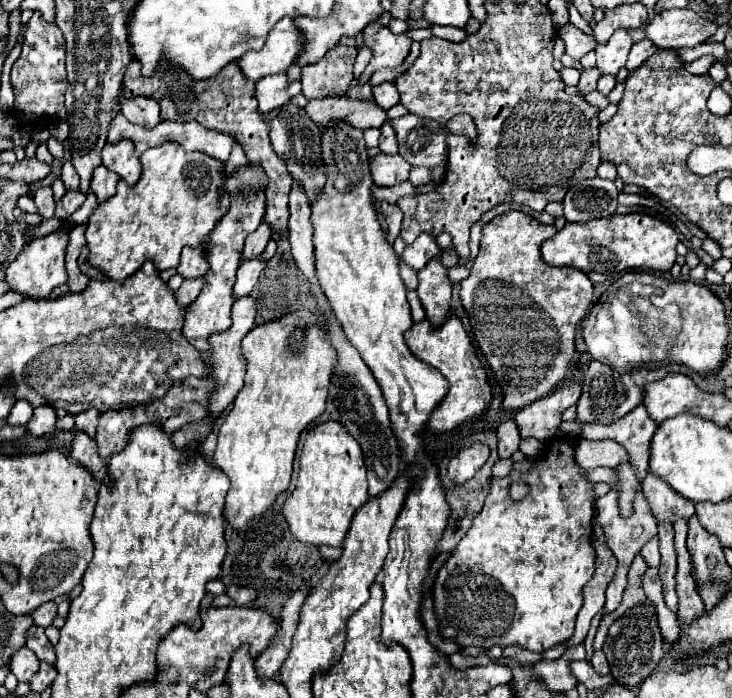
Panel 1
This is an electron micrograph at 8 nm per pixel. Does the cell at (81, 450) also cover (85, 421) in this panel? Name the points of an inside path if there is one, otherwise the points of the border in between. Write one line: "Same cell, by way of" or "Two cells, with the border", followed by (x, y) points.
Two cells, with the border (76, 429), (80, 432), (85, 432), (86, 434), (88, 434), (88, 436), (90, 436), (90, 438), (95, 439)

